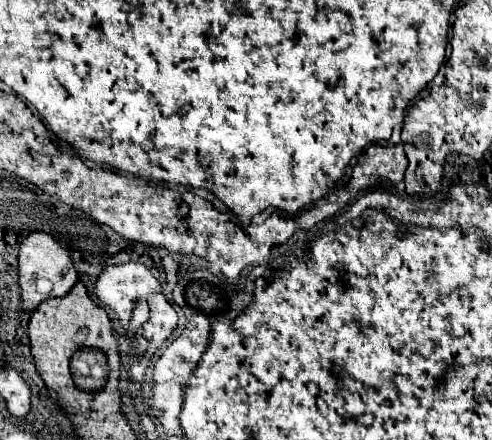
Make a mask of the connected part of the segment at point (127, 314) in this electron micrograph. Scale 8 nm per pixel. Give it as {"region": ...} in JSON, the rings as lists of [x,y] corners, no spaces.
{"region":[[[130,261],[124,265],[104,267],[96,279],[94,293],[118,315],[118,321],[126,327],[128,319],[132,317],[132,309],[136,307],[136,297],[148,299],[150,293],[156,297],[162,293],[162,289],[146,265]]]}

